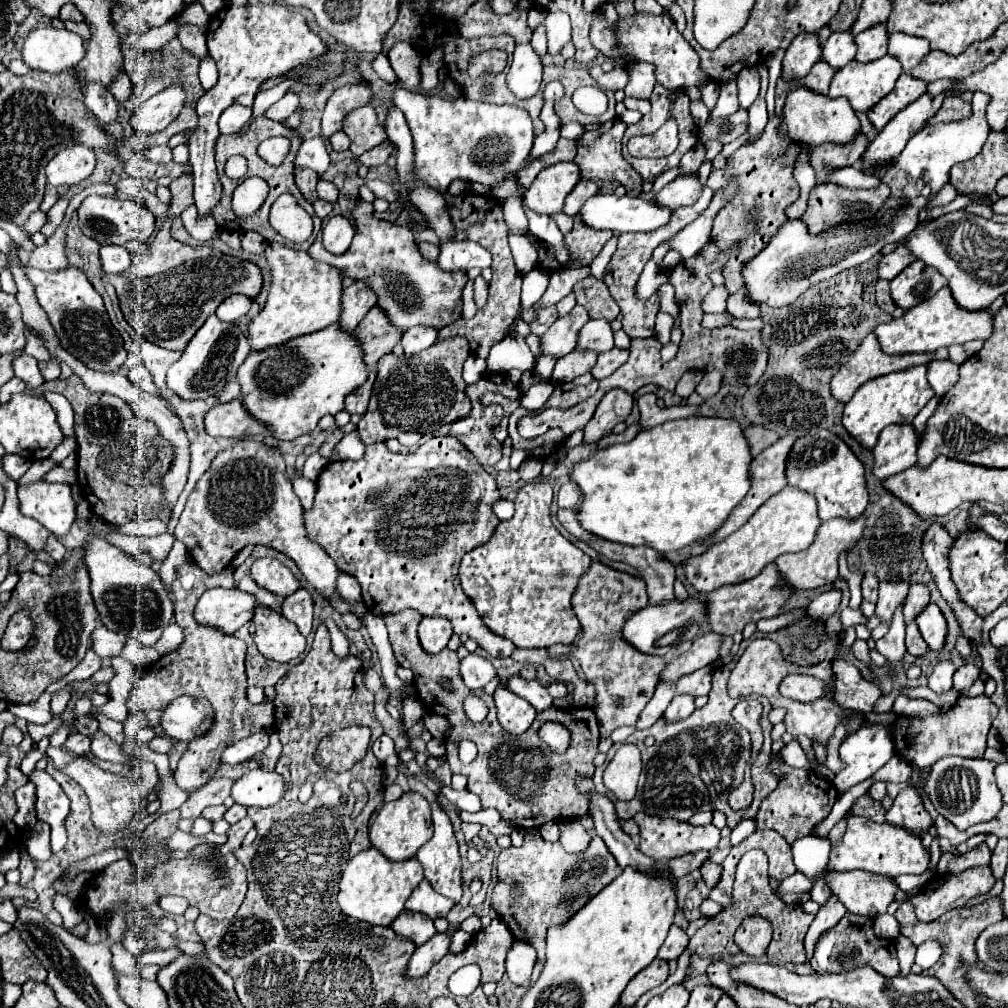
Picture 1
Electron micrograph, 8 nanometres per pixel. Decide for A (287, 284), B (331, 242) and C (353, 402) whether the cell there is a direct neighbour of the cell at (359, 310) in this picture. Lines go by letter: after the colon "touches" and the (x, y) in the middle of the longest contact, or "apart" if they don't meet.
A: touches (340, 306)
B: apart
C: apart

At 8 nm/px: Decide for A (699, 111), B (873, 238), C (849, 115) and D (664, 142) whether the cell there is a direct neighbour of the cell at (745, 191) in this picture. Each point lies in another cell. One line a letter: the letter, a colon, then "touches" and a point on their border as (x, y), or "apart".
A: apart
B: touches (752, 257)
C: touches (787, 136)
D: apart

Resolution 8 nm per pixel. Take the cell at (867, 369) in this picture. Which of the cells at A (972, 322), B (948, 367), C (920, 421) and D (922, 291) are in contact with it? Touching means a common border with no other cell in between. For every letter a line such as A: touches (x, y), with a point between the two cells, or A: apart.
A: touches (904, 353)
B: touches (936, 358)
C: apart
D: apart

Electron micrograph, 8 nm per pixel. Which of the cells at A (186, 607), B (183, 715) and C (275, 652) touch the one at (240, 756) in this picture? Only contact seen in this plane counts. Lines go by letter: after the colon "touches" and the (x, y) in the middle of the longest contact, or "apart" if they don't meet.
A: touches (240, 739)
B: apart
C: apart

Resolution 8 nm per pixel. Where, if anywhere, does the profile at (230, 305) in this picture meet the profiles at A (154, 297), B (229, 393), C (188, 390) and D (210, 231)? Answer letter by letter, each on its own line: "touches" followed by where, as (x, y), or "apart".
A: touches (231, 295)
B: apart
C: touches (224, 321)
D: apart

